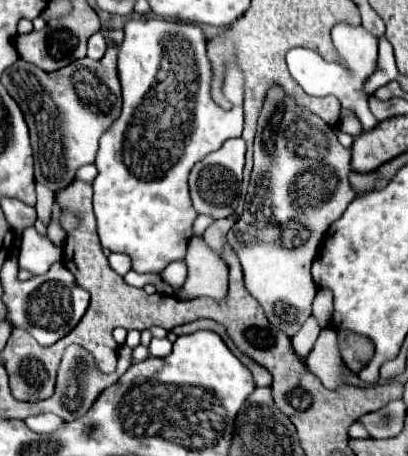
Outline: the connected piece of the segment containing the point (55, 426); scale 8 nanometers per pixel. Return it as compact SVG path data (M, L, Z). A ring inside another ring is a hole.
M39 414L39 416L29 416L25 418L25 424L33 430L33 432L39 432L39 434L51 434L55 430L59 430L65 422L55 416L55 414Z

